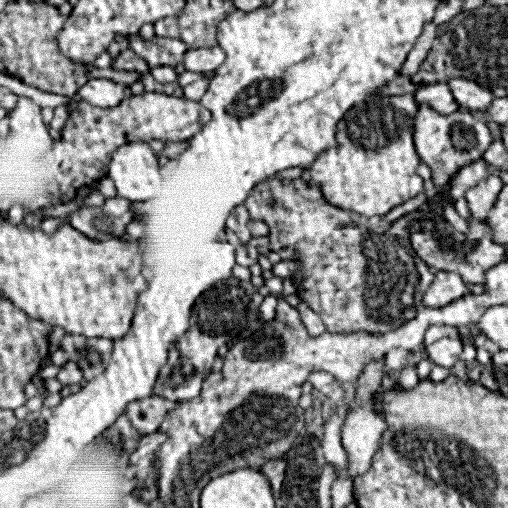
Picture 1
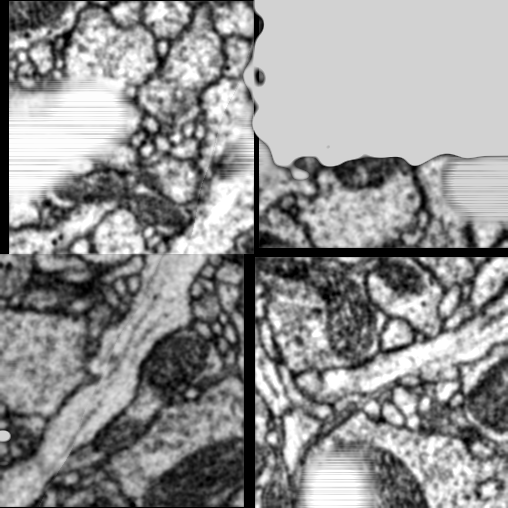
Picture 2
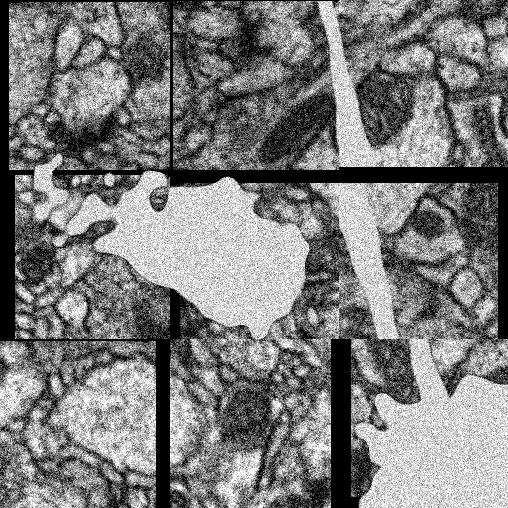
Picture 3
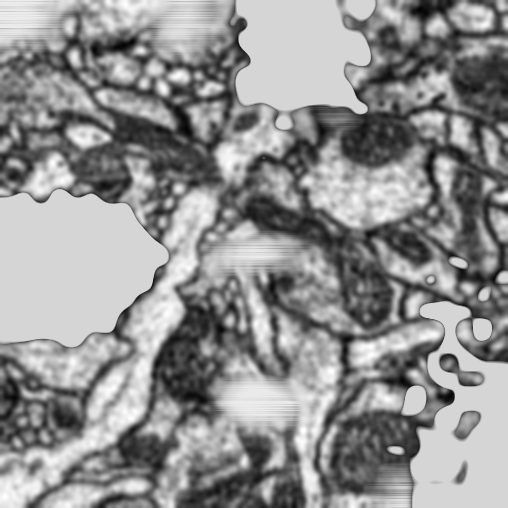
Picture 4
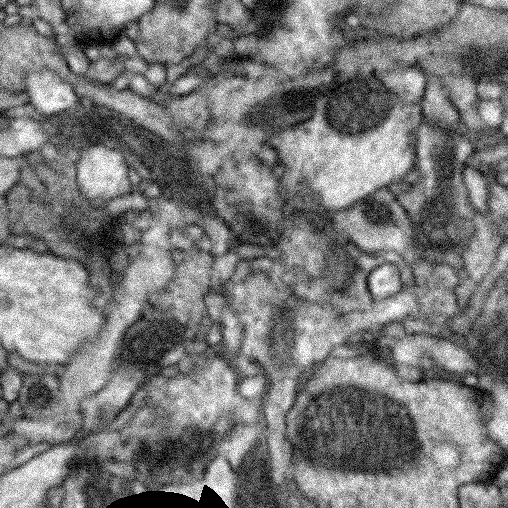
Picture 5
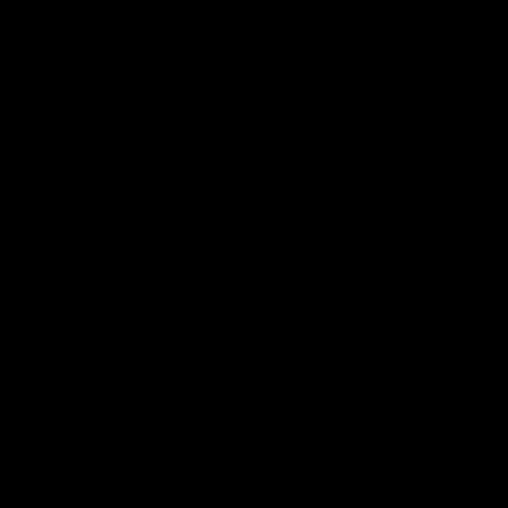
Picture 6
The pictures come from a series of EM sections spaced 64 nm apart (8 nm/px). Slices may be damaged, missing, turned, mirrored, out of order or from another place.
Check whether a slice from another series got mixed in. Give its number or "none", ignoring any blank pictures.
none

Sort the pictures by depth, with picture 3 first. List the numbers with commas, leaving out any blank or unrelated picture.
3, 5, 4, 2, 1

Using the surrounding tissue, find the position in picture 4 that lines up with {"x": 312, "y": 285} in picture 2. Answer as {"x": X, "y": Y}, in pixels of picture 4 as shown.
{"x": 314, "y": 244}

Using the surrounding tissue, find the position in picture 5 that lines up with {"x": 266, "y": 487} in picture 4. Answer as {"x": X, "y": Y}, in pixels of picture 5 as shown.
{"x": 234, "y": 449}

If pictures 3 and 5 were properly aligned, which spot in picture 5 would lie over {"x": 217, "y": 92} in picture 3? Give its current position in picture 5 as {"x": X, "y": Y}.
{"x": 231, "y": 47}

